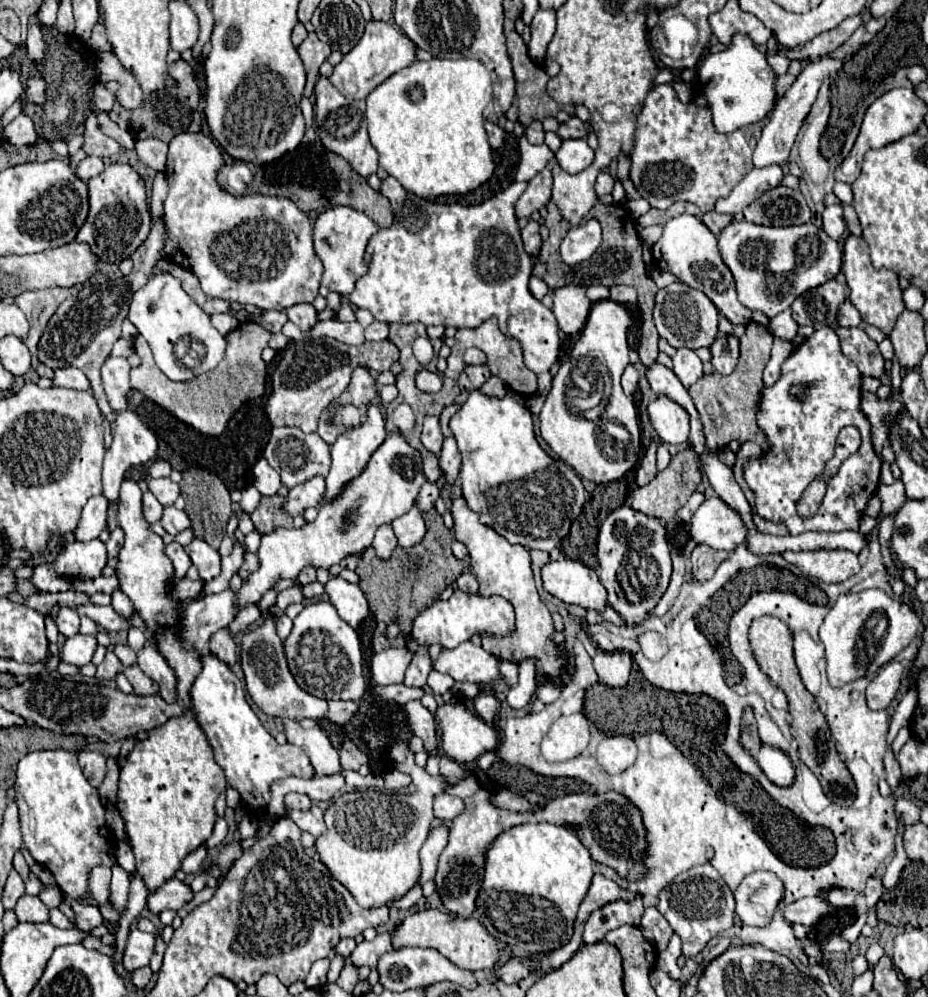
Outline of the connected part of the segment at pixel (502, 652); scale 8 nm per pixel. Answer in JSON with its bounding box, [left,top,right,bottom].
[452,497,570,681]

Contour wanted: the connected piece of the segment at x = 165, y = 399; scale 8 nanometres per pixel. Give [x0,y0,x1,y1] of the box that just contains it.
[130,321,272,437]

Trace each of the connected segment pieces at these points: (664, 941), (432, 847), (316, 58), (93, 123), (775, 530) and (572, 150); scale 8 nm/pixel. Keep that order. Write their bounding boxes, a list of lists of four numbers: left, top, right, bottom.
[[640,907,672,951],[420,827,448,883],[298,33,330,97],[82,110,120,157],[752,509,790,535],[556,139,594,175]]

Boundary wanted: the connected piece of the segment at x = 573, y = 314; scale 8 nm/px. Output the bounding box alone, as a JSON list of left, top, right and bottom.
[554,287,590,335]

